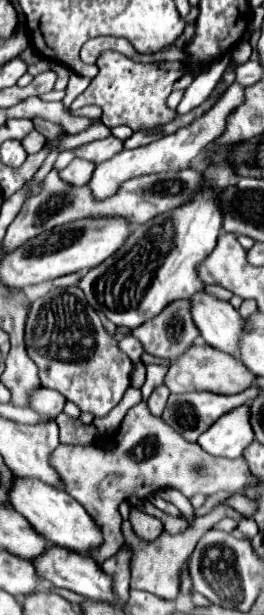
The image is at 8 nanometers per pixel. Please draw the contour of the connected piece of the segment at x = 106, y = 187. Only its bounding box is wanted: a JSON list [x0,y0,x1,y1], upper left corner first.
[88,84,244,200]

